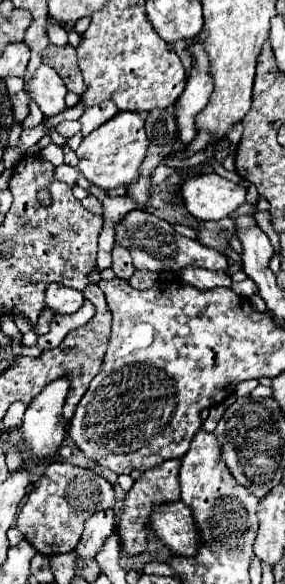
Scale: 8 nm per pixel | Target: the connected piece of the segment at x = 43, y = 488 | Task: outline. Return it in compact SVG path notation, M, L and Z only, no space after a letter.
M54 462L34 482L28 500L22 512L18 514L16 528L40 554L56 556L76 548L88 516L92 516L98 510L114 508L114 504L114 488L108 484L108 480L80 466L68 462Z

